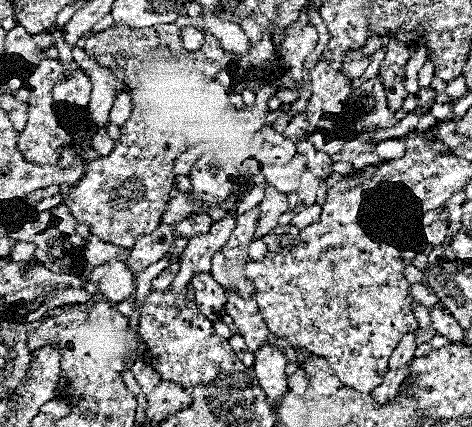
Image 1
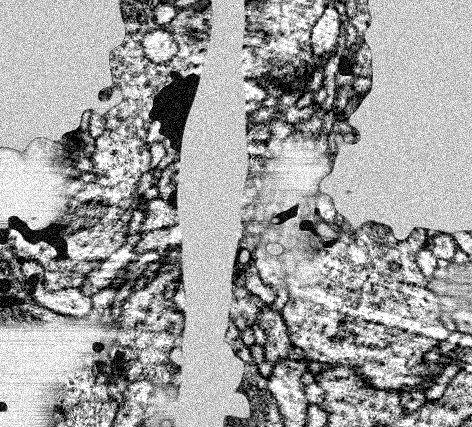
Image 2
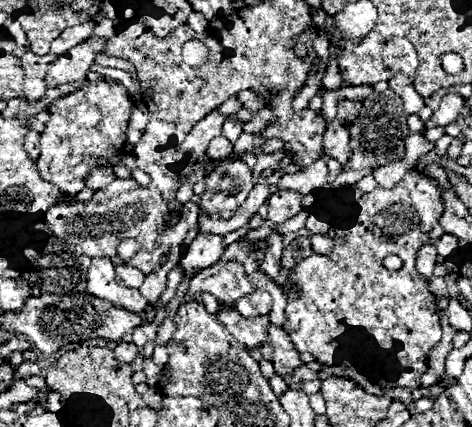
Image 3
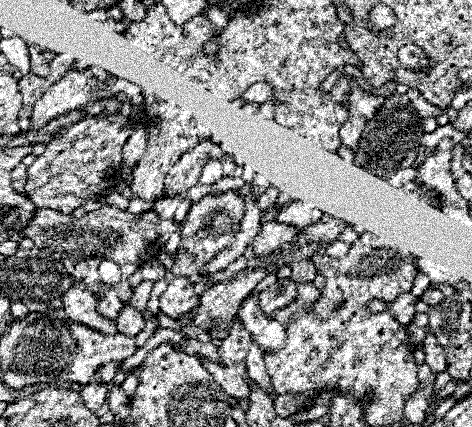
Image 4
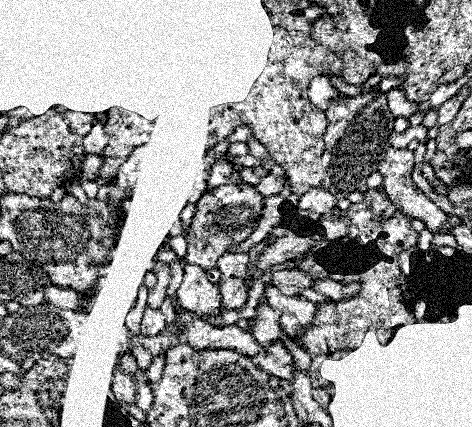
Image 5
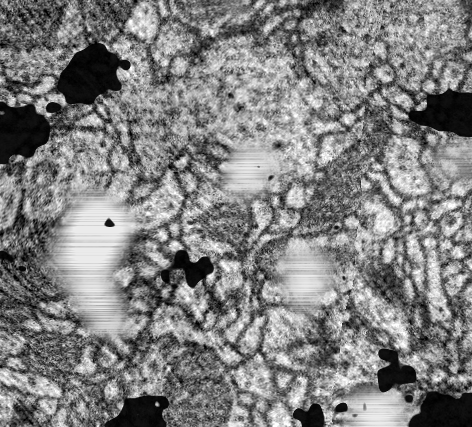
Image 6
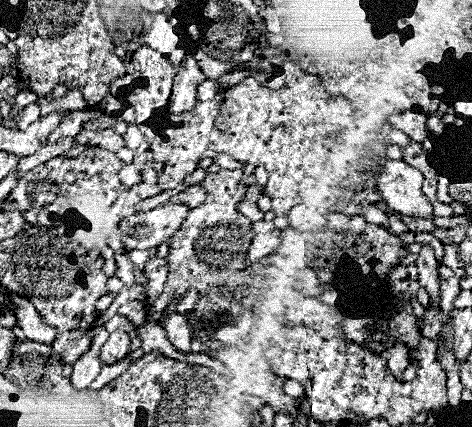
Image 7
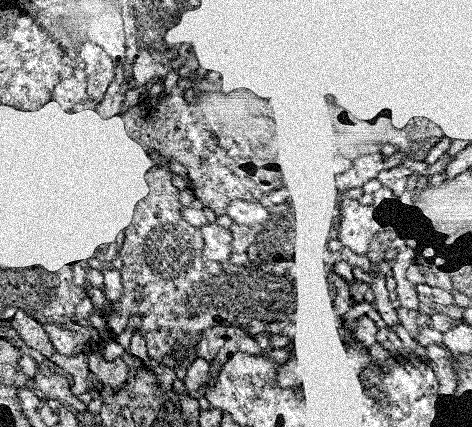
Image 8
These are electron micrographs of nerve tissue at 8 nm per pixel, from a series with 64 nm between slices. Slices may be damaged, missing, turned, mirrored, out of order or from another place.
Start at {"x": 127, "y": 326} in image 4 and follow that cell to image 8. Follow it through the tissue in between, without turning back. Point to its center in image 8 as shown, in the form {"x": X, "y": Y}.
{"x": 115, "y": 374}

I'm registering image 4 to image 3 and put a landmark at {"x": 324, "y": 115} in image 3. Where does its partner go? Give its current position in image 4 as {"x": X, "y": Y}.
{"x": 341, "y": 108}

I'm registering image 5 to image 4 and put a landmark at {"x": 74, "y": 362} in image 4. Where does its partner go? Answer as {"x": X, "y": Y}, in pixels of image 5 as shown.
{"x": 66, "y": 338}

